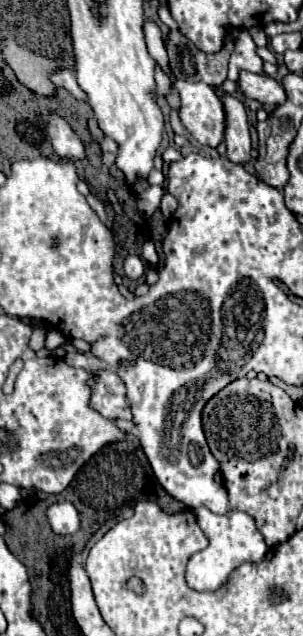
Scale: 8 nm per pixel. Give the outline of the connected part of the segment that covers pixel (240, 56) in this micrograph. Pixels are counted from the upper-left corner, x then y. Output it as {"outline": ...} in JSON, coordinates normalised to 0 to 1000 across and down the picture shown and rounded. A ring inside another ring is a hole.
{"outline":[[[785,58],[779,77],[759,90],[759,108],[752,108],[752,124],[759,127],[785,127],[792,112],[832,112],[832,115],[858,115],[865,112],[871,96],[845,86],[845,71],[832,64],[832,58]]]}

